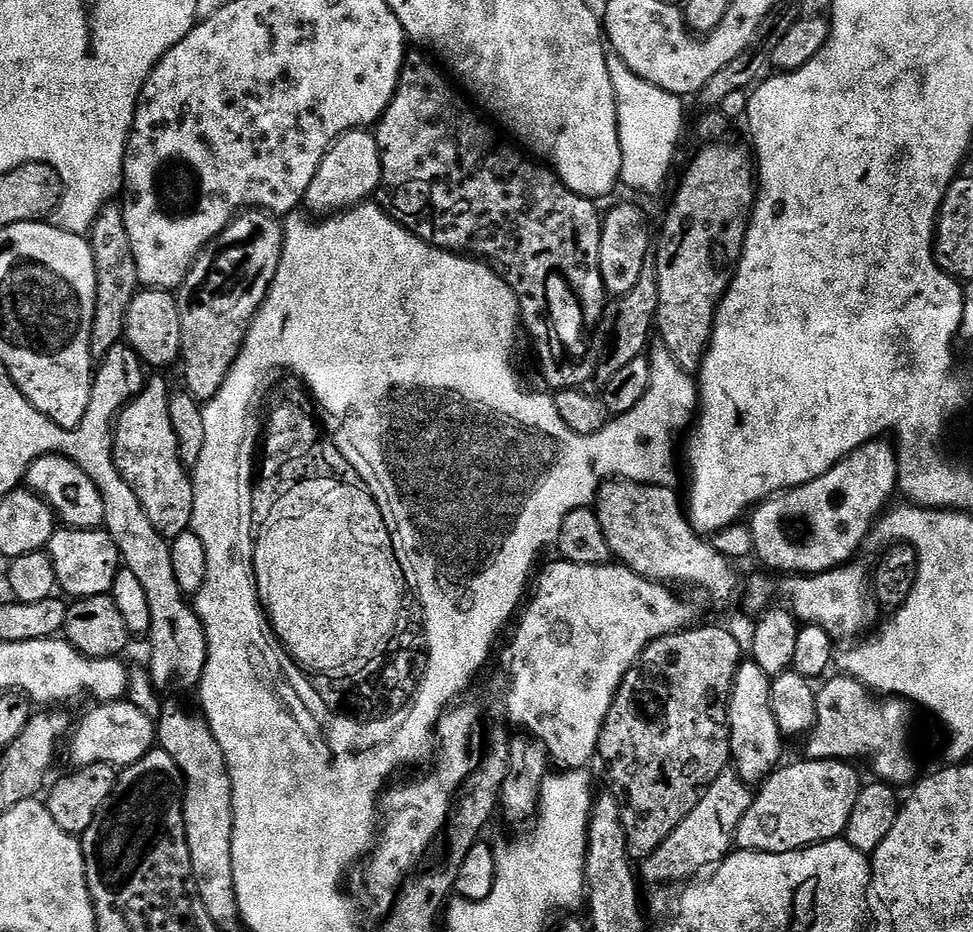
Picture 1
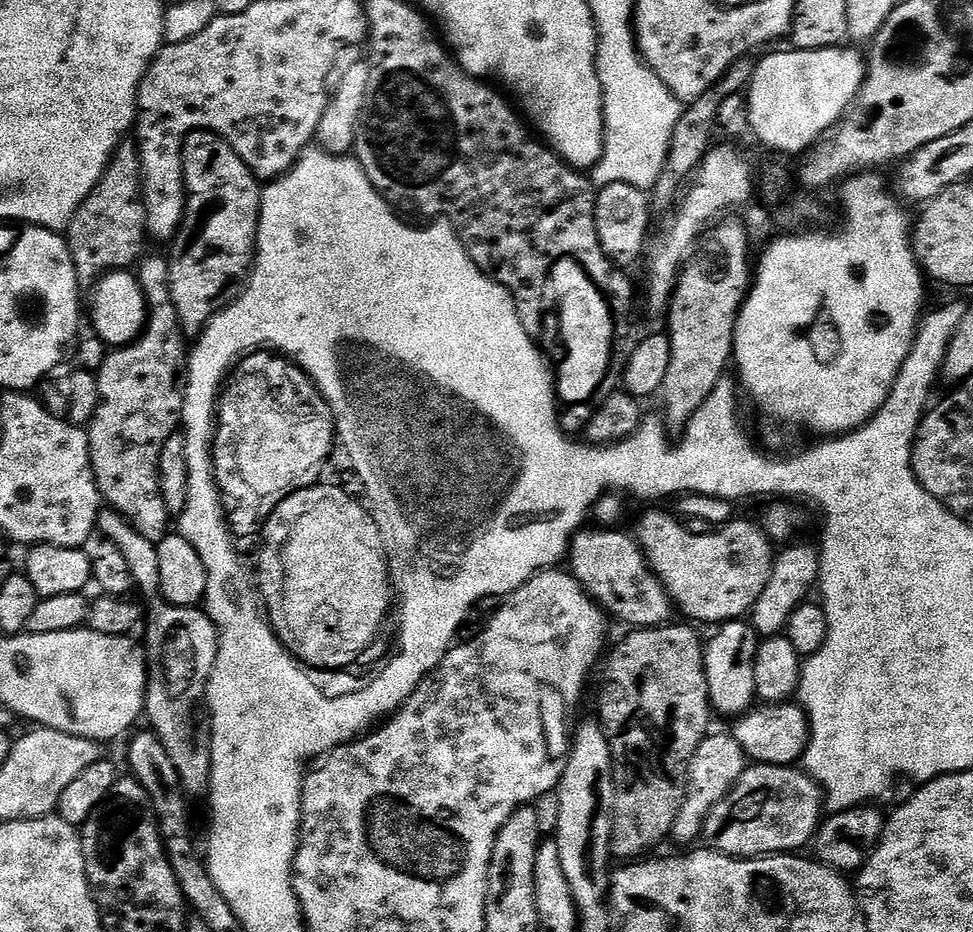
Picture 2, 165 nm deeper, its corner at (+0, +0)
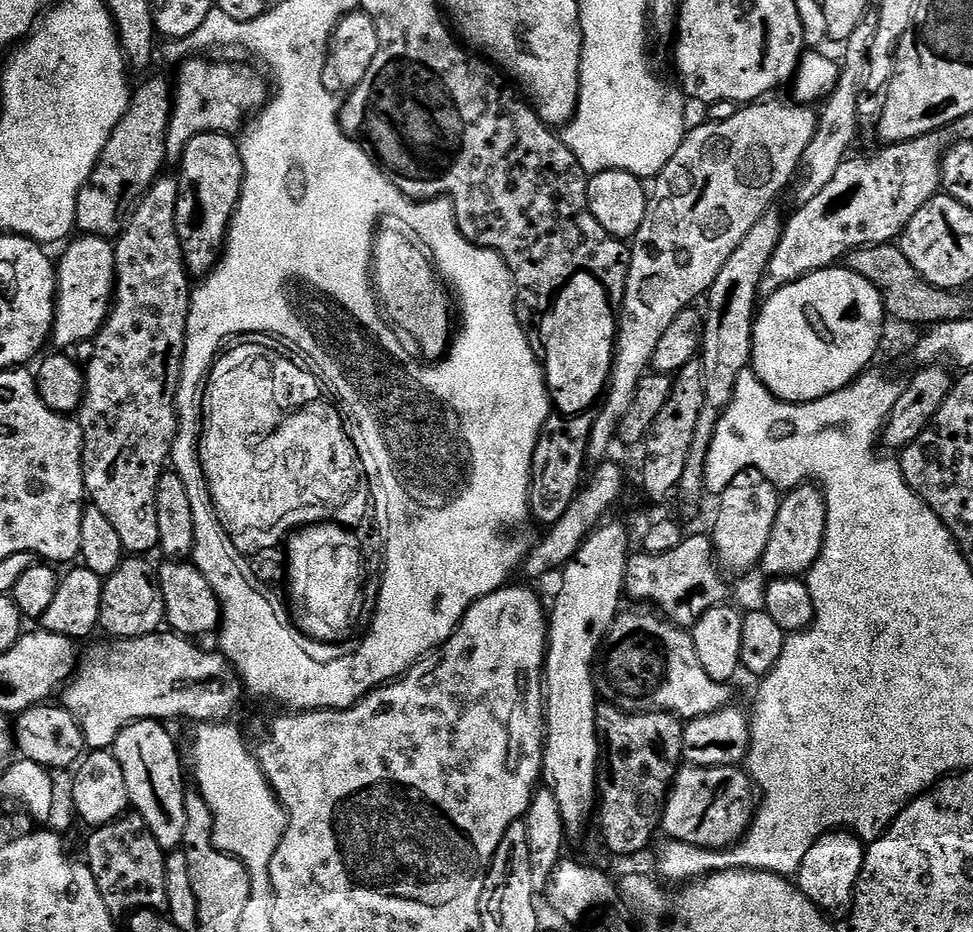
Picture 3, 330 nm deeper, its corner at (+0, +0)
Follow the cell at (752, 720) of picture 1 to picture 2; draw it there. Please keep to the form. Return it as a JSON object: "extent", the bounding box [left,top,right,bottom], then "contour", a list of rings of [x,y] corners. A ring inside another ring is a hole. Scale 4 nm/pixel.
{"extent":[704,619,761,718],"contour":[[[747,619],[729,620],[715,629],[704,644],[704,665],[708,683],[708,702],[717,713],[739,718],[757,703],[754,686],[754,662],[761,637]]]}

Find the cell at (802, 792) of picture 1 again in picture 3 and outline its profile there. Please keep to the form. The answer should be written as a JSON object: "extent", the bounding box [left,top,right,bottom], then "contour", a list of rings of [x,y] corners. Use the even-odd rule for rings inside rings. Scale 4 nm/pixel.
{"extent":[662,766,758,850],"contour":[[[684,766],[677,771],[676,779],[668,789],[668,799],[664,801],[662,832],[668,835],[669,841],[677,844],[693,844],[699,848],[723,850],[731,848],[739,841],[752,825],[758,807],[758,792],[752,783],[751,776],[740,766],[723,768],[697,768]]]}

